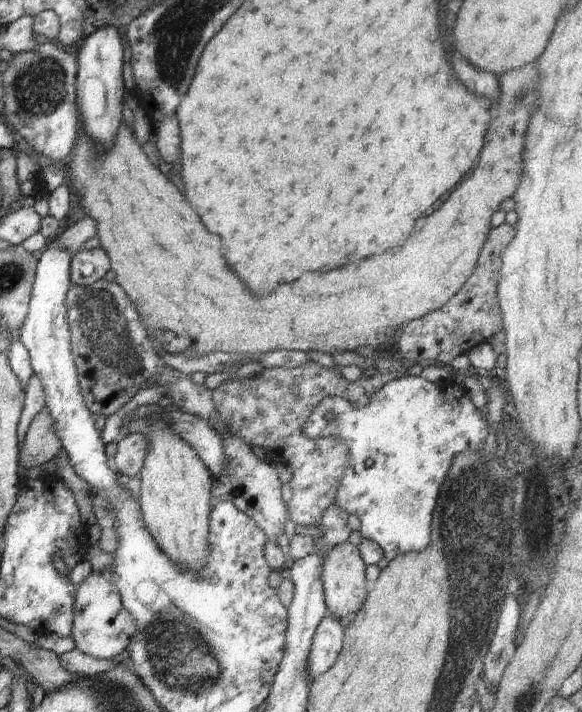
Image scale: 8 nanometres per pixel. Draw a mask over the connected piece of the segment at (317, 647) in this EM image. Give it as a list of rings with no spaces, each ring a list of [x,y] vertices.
[[[326,614],[320,621],[312,637],[312,646],[308,655],[308,672],[310,681],[314,682],[322,672],[330,670],[334,660],[342,650],[344,629],[340,626],[339,619]]]

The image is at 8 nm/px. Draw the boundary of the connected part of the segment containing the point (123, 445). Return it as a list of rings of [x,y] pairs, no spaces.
[[[130,433],[116,445],[112,467],[126,476],[139,476],[148,452],[148,438],[140,433]]]

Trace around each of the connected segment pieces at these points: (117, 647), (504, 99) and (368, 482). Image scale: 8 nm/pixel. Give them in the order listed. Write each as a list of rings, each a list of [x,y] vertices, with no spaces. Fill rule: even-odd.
[[[110,566],[100,572],[92,570],[84,581],[76,585],[74,620],[70,634],[76,649],[98,660],[121,659],[136,632],[138,626],[134,622],[134,616],[130,616],[121,602]]]
[[[528,64],[524,68],[518,68],[510,74],[504,74],[500,78],[500,102],[498,102],[498,110],[496,110],[496,116],[490,120],[490,128],[486,132],[486,144],[482,148],[482,154],[478,158],[478,164],[476,168],[452,190],[449,198],[442,202],[438,208],[432,214],[427,217],[422,217],[422,220],[416,222],[416,226],[413,228],[410,238],[406,240],[406,244],[396,250],[396,252],[384,252],[382,256],[370,256],[370,258],[364,258],[356,264],[348,264],[346,268],[338,268],[338,270],[332,270],[332,272],[326,272],[326,274],[318,274],[318,272],[306,272],[304,276],[300,276],[296,282],[292,284],[280,284],[276,286],[276,292],[274,294],[268,294],[264,298],[258,298],[254,296],[246,284],[242,284],[242,280],[228,268],[228,264],[224,262],[222,258],[222,242],[220,238],[216,240],[214,234],[206,232],[206,228],[202,226],[198,214],[190,208],[190,204],[186,202],[186,198],[168,182],[168,178],[148,160],[148,156],[142,152],[136,136],[132,136],[134,132],[130,130],[130,126],[126,124],[120,124],[118,128],[118,136],[120,136],[120,142],[122,142],[122,148],[118,146],[112,146],[110,150],[104,150],[104,152],[98,152],[95,149],[92,140],[88,138],[81,129],[76,144],[73,146],[73,151],[69,154],[65,167],[67,167],[67,176],[70,178],[71,192],[74,198],[78,201],[78,204],[86,210],[87,216],[90,216],[94,222],[96,222],[96,228],[98,228],[97,237],[100,238],[100,247],[106,250],[111,262],[111,278],[118,283],[122,290],[130,297],[132,304],[136,309],[139,321],[143,327],[147,330],[150,336],[159,338],[158,342],[162,344],[162,348],[169,353],[175,352],[190,352],[190,354],[196,354],[196,356],[206,356],[211,352],[225,352],[225,353],[240,353],[243,354],[261,354],[266,352],[274,352],[284,348],[287,351],[302,351],[310,352],[310,350],[318,350],[318,352],[326,352],[326,354],[333,354],[333,352],[354,352],[356,348],[360,346],[366,346],[377,349],[378,347],[385,349],[391,345],[393,336],[396,336],[396,331],[401,326],[410,322],[412,319],[419,319],[438,308],[442,308],[443,304],[446,304],[452,296],[454,296],[462,285],[472,276],[472,272],[476,270],[477,260],[488,240],[488,235],[492,227],[492,216],[500,209],[500,205],[507,198],[510,198],[516,190],[516,184],[520,182],[520,170],[522,170],[522,148],[524,148],[524,134],[526,134],[526,126],[528,126],[528,116],[532,112],[532,108],[536,106],[536,100],[538,100],[538,94],[536,94],[536,82],[538,82],[538,72],[534,68],[534,64]]]
[[[408,375],[386,384],[364,408],[356,408],[344,398],[330,396],[316,405],[312,416],[308,416],[305,430],[302,430],[306,436],[314,439],[333,435],[346,444],[350,460],[338,485],[335,502],[344,512],[358,516],[362,539],[378,544],[388,562],[402,554],[423,550],[430,544],[432,512],[452,460],[468,450],[483,450],[488,436],[488,424],[482,420],[478,409],[463,385],[442,386],[418,375]],[[328,412],[335,416],[333,420],[326,418]]]

